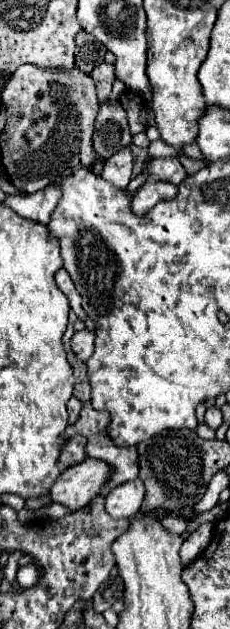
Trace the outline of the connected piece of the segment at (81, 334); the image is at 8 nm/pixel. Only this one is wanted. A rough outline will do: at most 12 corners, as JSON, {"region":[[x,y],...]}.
{"region":[[74,333],[70,347],[80,361],[94,353],[94,333]]}

